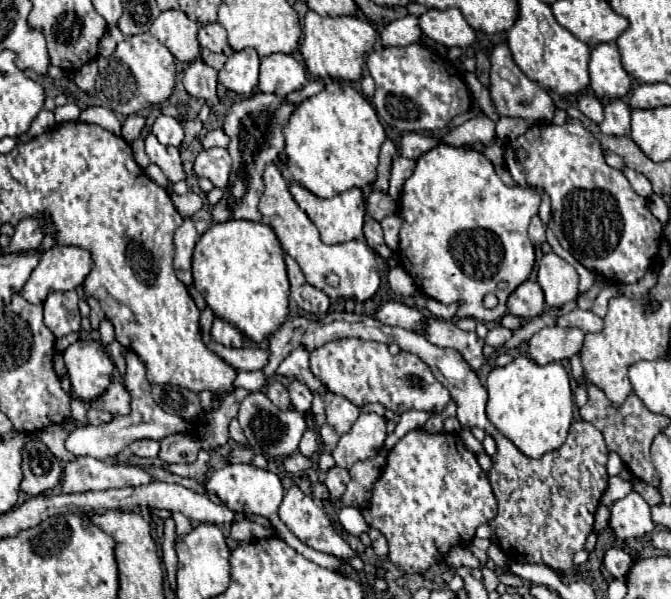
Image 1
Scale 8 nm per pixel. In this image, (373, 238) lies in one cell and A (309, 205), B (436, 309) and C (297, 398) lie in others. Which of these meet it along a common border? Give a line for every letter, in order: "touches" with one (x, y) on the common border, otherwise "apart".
A: touches (363, 229)
B: apart
C: apart

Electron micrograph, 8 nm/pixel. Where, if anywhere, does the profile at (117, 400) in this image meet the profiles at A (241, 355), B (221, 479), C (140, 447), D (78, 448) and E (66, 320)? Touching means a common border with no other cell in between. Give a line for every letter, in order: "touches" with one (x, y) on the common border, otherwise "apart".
A: apart
B: apart
C: apart
D: touches (130, 401)
E: apart

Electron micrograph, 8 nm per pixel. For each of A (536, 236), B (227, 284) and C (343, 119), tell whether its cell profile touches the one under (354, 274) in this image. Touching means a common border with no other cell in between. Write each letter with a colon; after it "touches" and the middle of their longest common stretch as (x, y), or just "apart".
A: apart
B: touches (276, 235)
C: touches (284, 176)

